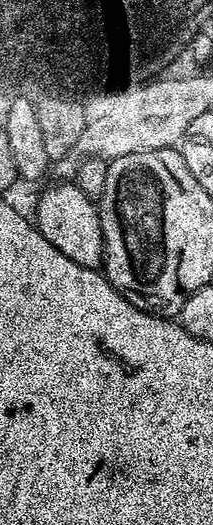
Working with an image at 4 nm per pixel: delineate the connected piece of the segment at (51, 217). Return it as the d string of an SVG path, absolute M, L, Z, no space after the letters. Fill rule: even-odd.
M58 182L55 188L46 188L38 200L38 217L36 223L40 234L60 250L72 262L95 270L102 268L102 251L104 234L98 217L98 205L91 197L83 194L74 182Z

